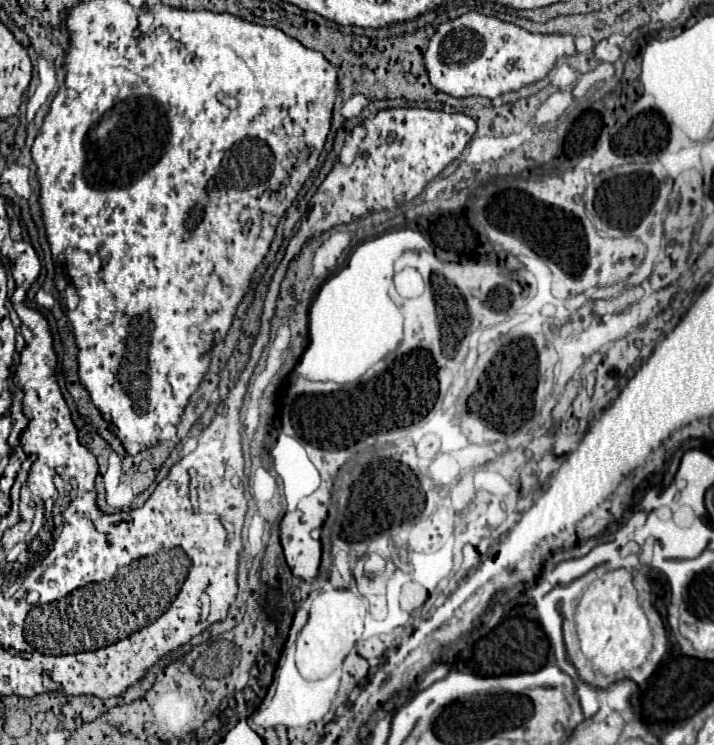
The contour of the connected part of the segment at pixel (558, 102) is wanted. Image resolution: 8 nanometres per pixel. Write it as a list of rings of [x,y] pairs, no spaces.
[[[563,91],[553,93],[553,95],[539,107],[539,111],[535,113],[533,125],[545,125],[545,123],[557,121],[557,119],[565,113],[565,109],[571,105],[571,101],[573,101],[571,93],[563,93]]]

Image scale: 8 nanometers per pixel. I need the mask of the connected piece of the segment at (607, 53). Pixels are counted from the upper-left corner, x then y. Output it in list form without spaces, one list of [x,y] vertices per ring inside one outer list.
[[[601,41],[597,47],[595,47],[595,57],[599,61],[609,61],[609,63],[615,63],[619,57],[621,57],[621,49],[609,41]]]

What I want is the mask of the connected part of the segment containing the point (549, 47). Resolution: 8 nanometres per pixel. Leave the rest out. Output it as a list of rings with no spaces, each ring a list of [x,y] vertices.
[[[465,13],[455,21],[441,23],[437,33],[431,37],[429,47],[425,51],[425,67],[431,79],[431,85],[451,97],[499,97],[509,91],[517,91],[525,85],[541,81],[549,75],[553,65],[563,57],[577,55],[575,37],[569,33],[561,35],[535,35],[513,23],[503,23],[495,17],[487,17],[481,13]]]

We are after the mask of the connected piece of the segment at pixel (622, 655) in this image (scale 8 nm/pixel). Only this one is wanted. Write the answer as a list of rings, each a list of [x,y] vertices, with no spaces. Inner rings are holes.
[[[627,569],[609,571],[589,585],[579,601],[575,623],[583,655],[603,675],[641,667],[653,649],[653,631],[633,585],[633,575]]]

